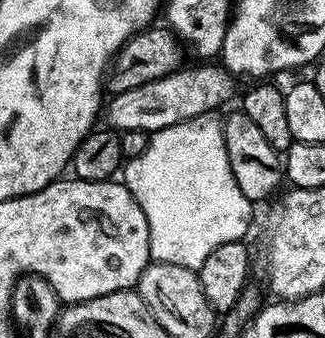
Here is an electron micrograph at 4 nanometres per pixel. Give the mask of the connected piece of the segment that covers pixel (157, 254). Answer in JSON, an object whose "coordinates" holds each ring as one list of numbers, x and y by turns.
{"coordinates":[[213,112,175,126,152,133,147,150,139,158,125,160,123,183,128,192,139,202,149,227,149,255,158,264,174,264,194,270,201,268,211,255,211,250,223,246,223,242,244,241,253,220,254,201,249,200,239,190,231,162,227,158,225,145,225,125,222,117]]}

